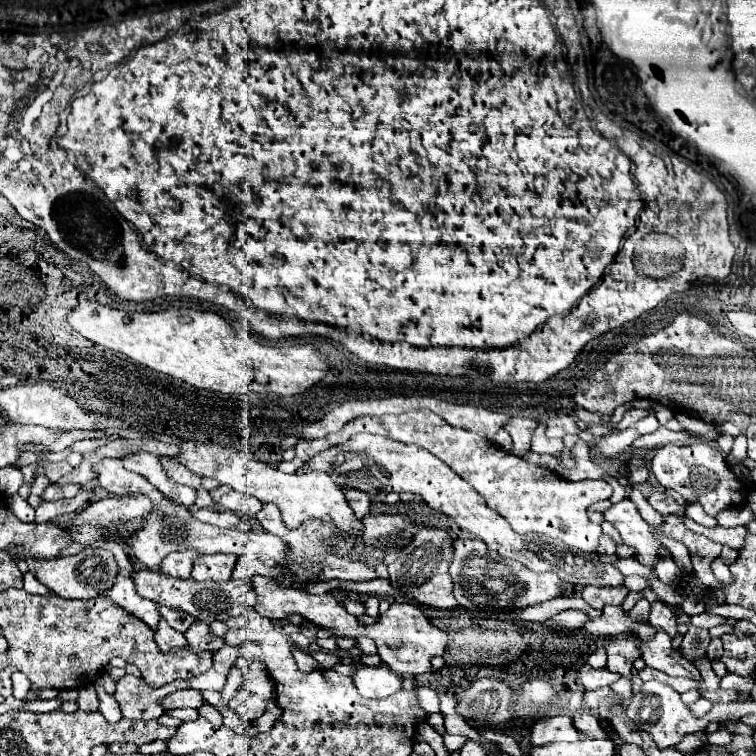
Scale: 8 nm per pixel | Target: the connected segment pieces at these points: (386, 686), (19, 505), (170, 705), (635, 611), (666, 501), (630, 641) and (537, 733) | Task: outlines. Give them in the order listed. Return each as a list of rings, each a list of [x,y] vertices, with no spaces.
[[[362,666],[354,676],[354,684],[364,698],[386,698],[402,688],[402,678],[386,666]]]
[[[14,494],[14,496],[8,498],[8,506],[16,514],[18,520],[22,520],[22,522],[34,522],[36,520],[34,518],[34,508],[24,498],[20,498],[18,494]]]
[[[176,690],[162,698],[162,708],[164,710],[174,710],[174,708],[200,708],[202,706],[202,694],[198,690]]]
[[[640,600],[640,602],[628,612],[628,616],[630,616],[634,622],[648,622],[648,612],[650,612],[650,602],[648,602],[648,600]]]
[[[654,492],[654,494],[650,494],[648,496],[648,502],[650,502],[650,506],[656,510],[656,512],[660,512],[662,516],[666,516],[666,514],[676,514],[676,512],[684,512],[684,508],[682,506],[678,506],[676,504],[676,500],[670,496],[670,494],[664,494],[664,492]]]
[[[616,636],[606,644],[606,652],[608,652],[608,670],[616,672],[620,676],[630,676],[632,670],[632,662],[636,658],[640,658],[640,648],[638,648],[638,640],[634,640],[632,636]]]
[[[552,716],[552,718],[544,718],[532,724],[530,728],[530,744],[540,746],[540,744],[548,744],[548,742],[574,742],[578,740],[582,734],[572,726],[570,716]]]

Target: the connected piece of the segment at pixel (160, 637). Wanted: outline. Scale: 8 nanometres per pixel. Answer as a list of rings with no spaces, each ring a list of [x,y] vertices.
[[[160,620],[160,624],[158,624],[154,640],[158,644],[158,650],[162,650],[162,654],[164,652],[172,652],[172,648],[186,648],[184,634],[176,632],[174,628],[170,628],[164,620]]]

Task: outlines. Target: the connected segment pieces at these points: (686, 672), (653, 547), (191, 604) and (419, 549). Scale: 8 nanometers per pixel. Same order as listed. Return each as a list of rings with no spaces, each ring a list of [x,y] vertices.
[[[656,628],[652,640],[640,640],[642,644],[642,660],[646,666],[656,668],[668,676],[686,676],[692,680],[700,680],[696,666],[686,660],[678,650],[672,648],[672,638],[662,630]]]
[[[622,500],[614,506],[610,506],[604,512],[604,518],[618,528],[622,542],[628,546],[634,546],[638,550],[638,554],[634,556],[638,562],[654,566],[658,562],[658,542],[656,538],[650,534],[650,526],[642,520],[640,512],[636,510],[632,500]]]
[[[142,570],[134,574],[134,584],[136,584],[136,592],[148,600],[154,600],[170,610],[182,610],[190,616],[194,616],[200,622],[226,622],[232,616],[240,616],[242,610],[246,606],[254,606],[256,604],[256,592],[250,580],[228,580],[228,582],[214,582],[214,580],[206,580],[206,582],[196,582],[192,578],[188,580],[180,580],[180,578],[170,578],[164,574],[158,574],[154,570]]]
[[[422,528],[416,532],[414,540],[400,550],[398,560],[388,566],[390,584],[420,602],[422,606],[436,608],[436,610],[450,610],[456,608],[456,598],[452,598],[452,580],[448,576],[448,566],[452,562],[452,540],[444,530],[436,528]]]

